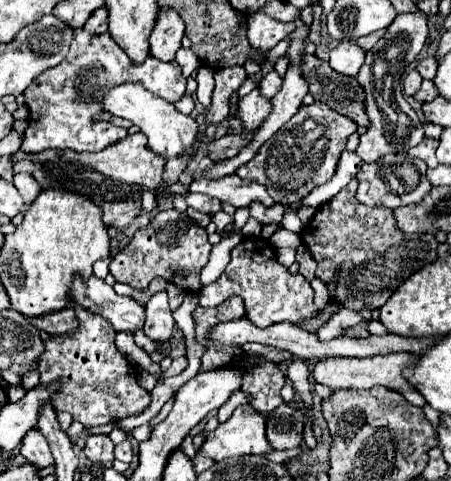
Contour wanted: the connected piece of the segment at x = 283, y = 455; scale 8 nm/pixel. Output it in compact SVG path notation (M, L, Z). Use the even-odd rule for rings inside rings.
M297 447L291 450L273 450L266 454L266 458L274 463L281 464L282 462L295 458L302 453L302 448Z

